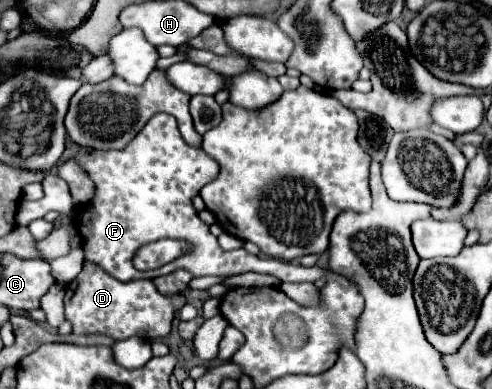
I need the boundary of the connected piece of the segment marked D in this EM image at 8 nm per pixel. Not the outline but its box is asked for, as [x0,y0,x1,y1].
[64,263,184,341]

